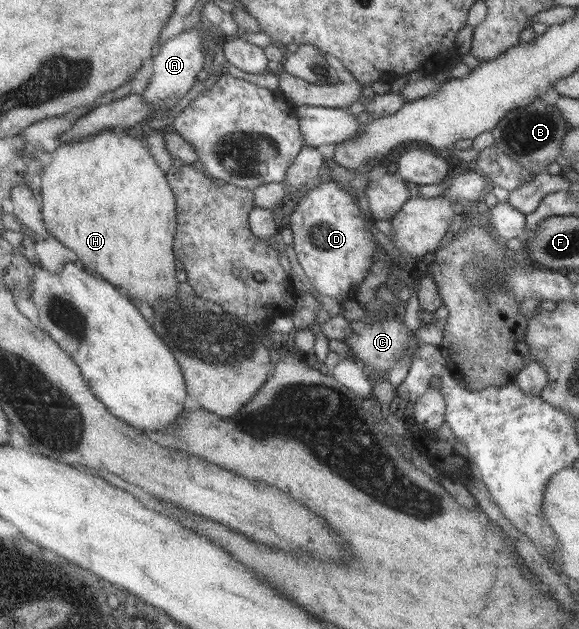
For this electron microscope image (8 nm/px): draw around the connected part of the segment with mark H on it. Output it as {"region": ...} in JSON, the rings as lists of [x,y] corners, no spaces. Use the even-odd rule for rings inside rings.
{"region":[[[108,129],[93,134],[93,136],[88,136],[83,140],[62,143],[49,154],[51,161],[47,166],[43,166],[43,170],[40,173],[42,207],[39,208],[42,222],[48,234],[52,235],[59,243],[64,244],[66,248],[70,248],[78,256],[78,260],[84,264],[86,271],[94,270],[98,276],[108,280],[112,286],[118,286],[118,289],[123,294],[126,294],[132,302],[142,300],[142,303],[148,302],[150,306],[154,306],[154,304],[160,303],[164,298],[168,299],[170,296],[174,296],[176,294],[176,280],[174,280],[174,259],[176,258],[172,254],[172,236],[174,236],[174,228],[176,228],[174,195],[170,190],[165,173],[156,165],[156,161],[149,154],[149,151],[142,146],[142,142],[136,140],[136,138],[130,138],[127,134],[120,136],[120,134],[116,134],[116,132]]]}

